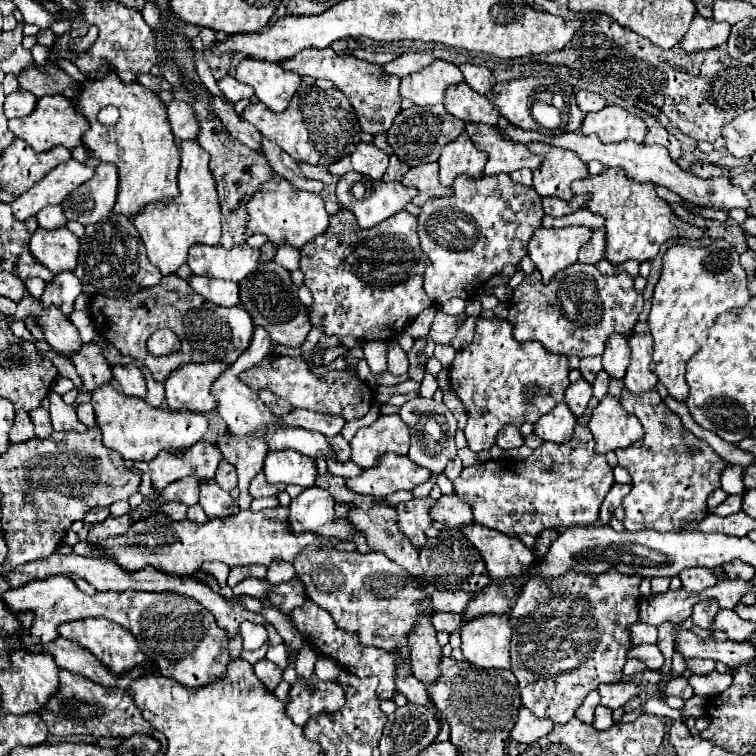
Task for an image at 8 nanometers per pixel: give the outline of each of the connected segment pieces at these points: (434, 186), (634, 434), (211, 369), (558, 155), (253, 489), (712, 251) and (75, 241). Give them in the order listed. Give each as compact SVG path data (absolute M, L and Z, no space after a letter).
M433 162L433 164L419 164L403 176L403 180L401 180L403 186L413 186L419 190L419 196L413 200L417 206L423 206L425 200L429 200L429 198L453 194L453 188L447 188L439 182L437 172L439 172L439 164Z
M605 396L593 410L589 430L593 432L597 454L627 448L643 438L641 422L633 414L625 412L625 408L613 396Z
M205 362L205 364L185 364L173 372L165 382L165 398L171 410L191 410L191 412L211 412L217 402L211 394L213 382L227 370L225 362Z
M533 142L527 148L533 154L545 152L541 168L533 170L533 188L537 190L537 194L571 200L571 182L589 176L587 164L575 152L555 148L543 142Z
M259 472L259 474L253 478L251 486L249 486L249 494L251 494L253 498L277 496L277 494L279 494L279 492L283 492L283 490L285 490L285 486L283 486L283 484L269 484L269 482L265 480L265 474L263 474L263 472Z
M717 240L705 248L671 246L665 252L661 278L655 284L653 306L649 314L649 326L655 340L651 372L657 374L659 382L675 400L685 402L689 396L685 364L703 348L715 318L721 312L745 306L749 298L745 270L739 264L737 250L729 242Z
M37 228L29 242L31 254L45 264L53 274L73 272L79 256L79 238L67 228L45 230Z

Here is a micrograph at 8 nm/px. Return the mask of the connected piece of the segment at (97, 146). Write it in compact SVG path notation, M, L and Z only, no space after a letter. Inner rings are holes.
M109 72L103 80L95 78L83 84L75 104L77 110L91 122L91 128L83 136L83 146L87 148L89 156L117 166L119 190L113 214L133 218L147 204L169 202L169 198L177 196L179 148L165 116L165 104L155 92L143 88L139 82L123 84L121 80L117 80L115 72ZM107 104L113 104L121 110L115 126L103 126L101 122L97 122L97 112Z

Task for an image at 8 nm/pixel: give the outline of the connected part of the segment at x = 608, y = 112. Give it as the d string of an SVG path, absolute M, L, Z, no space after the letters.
M605 106L599 112L591 112L585 116L581 124L583 134L597 134L599 140L605 144L621 142L621 140L633 140L643 142L647 134L645 122L619 106Z

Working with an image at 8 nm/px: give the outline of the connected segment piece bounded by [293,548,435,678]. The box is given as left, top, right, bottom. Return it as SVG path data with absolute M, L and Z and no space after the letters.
M307 548L293 562L297 576L305 584L307 598L325 608L335 624L359 636L359 644L383 648L395 656L399 676L413 676L409 656L409 634L413 632L419 616L433 616L429 604L429 590L399 564L393 564L381 552L339 552L339 550L313 550Z

